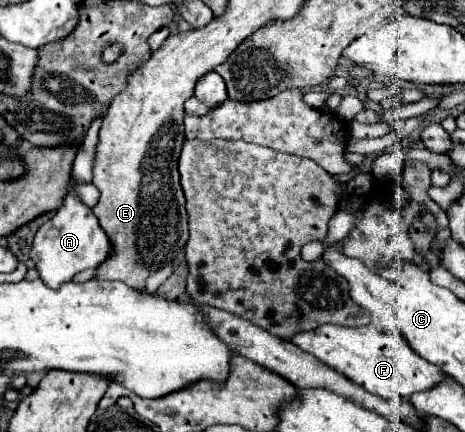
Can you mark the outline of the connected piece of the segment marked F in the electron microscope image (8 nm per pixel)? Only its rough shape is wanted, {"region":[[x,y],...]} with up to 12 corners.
{"region":[[320,325],[290,343],[372,395],[442,381],[400,333]]}

